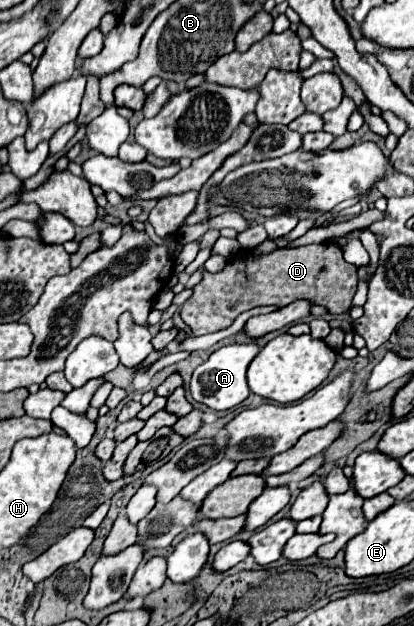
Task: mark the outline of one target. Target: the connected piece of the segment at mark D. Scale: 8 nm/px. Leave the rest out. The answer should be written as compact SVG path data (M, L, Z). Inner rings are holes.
M334 241L274 249L272 253L264 253L260 257L254 257L252 251L242 251L232 255L222 271L202 273L202 281L192 289L190 299L182 305L180 317L190 327L192 335L206 335L230 327L234 319L248 309L260 305L286 307L298 299L306 299L312 305L322 305L328 313L338 315L350 309L356 287L356 267L344 261L342 247Z

